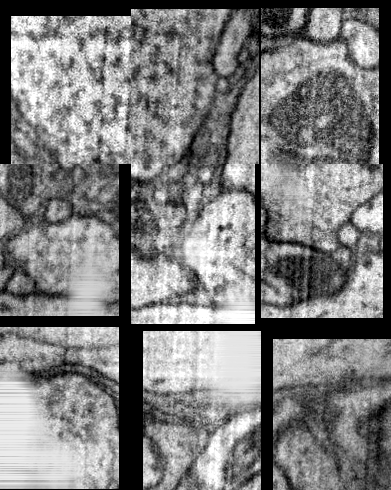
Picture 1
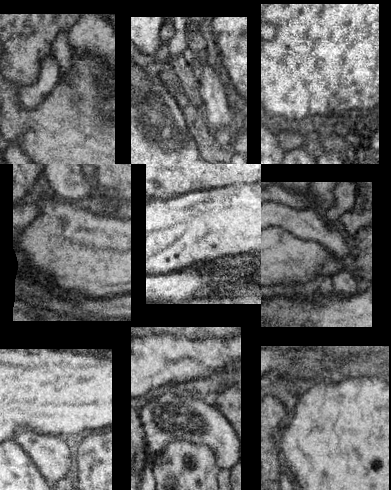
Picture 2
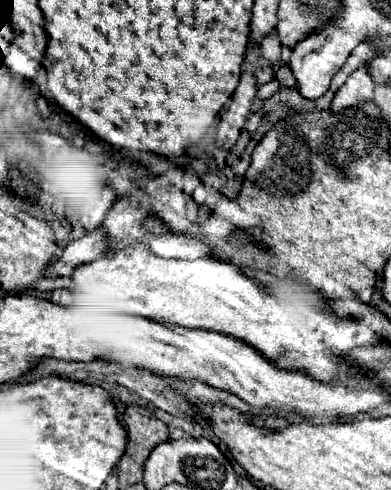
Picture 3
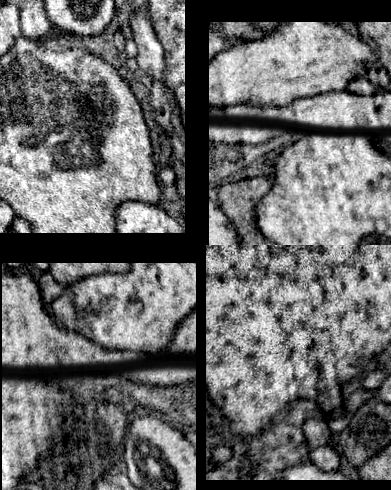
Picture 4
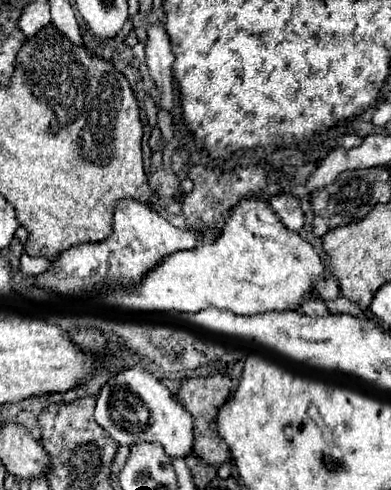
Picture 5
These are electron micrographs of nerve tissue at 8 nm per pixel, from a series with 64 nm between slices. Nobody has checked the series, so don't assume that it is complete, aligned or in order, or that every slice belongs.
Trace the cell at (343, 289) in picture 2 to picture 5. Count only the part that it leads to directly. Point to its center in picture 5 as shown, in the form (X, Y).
(314, 308)

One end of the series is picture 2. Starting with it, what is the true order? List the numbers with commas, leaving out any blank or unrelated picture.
2, 3, 5, 4, 1

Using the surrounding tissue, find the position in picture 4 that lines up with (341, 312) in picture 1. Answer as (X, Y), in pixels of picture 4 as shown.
(45, 352)

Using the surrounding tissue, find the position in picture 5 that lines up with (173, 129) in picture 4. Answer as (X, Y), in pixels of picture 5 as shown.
(166, 120)

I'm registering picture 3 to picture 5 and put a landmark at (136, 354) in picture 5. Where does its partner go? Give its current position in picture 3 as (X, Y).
(219, 425)

